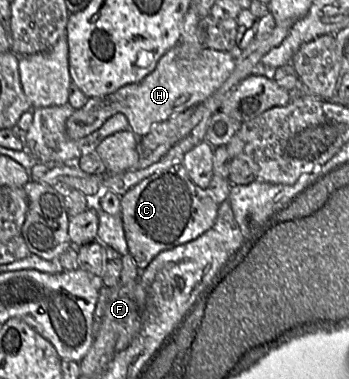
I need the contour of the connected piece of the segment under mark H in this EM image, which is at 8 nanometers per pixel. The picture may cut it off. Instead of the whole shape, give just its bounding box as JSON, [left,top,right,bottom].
[67,42,236,140]

